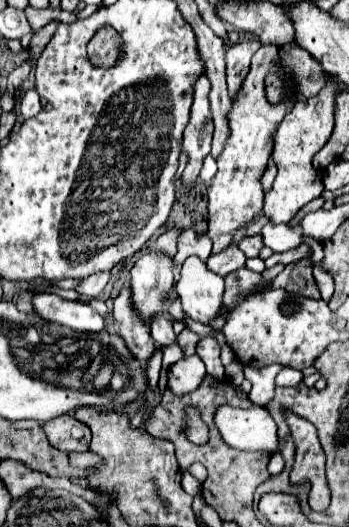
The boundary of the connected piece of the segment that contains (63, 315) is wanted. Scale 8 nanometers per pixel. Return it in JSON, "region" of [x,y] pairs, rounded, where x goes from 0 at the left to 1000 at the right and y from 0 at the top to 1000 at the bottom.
{"region":[[[103,558],[97,592],[138,611],[160,611],[229,630],[292,630],[298,603],[235,569],[178,569],[160,558]]]}

